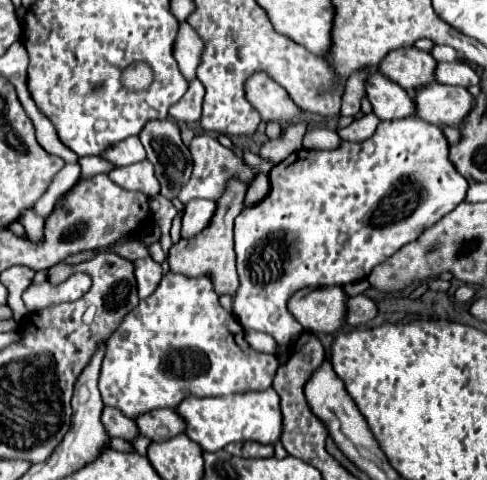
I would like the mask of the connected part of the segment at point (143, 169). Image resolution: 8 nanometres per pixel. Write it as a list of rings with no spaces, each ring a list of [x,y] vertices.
[[[147,160],[125,168],[115,168],[109,172],[109,178],[125,189],[143,192],[150,197],[160,193],[159,181],[153,174],[153,166]]]

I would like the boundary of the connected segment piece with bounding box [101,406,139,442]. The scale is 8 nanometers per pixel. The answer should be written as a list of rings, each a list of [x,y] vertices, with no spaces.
[[[109,406],[103,408],[101,422],[105,424],[109,436],[117,436],[117,438],[123,438],[127,442],[139,434],[137,424],[133,420],[129,420],[123,412],[117,412],[115,408],[109,408]]]

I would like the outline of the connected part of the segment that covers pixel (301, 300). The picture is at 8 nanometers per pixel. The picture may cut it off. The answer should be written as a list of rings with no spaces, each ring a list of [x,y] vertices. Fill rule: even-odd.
[[[325,286],[325,288],[315,288],[307,292],[307,288],[295,292],[289,298],[289,312],[295,316],[295,320],[309,332],[337,332],[341,324],[345,322],[345,302],[347,296],[339,286]]]

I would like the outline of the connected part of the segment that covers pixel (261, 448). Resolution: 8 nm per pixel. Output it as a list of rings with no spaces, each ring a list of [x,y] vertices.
[[[229,444],[225,448],[229,454],[241,456],[241,458],[271,458],[273,456],[273,444]]]

